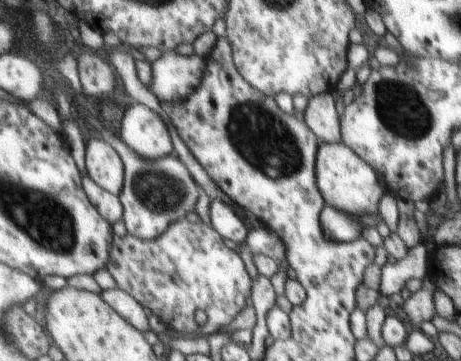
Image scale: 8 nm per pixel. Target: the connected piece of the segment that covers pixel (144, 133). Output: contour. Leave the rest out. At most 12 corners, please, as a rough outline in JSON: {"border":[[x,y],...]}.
{"border":[[146,104],[127,109],[124,142],[148,160],[175,151],[170,126]]}

